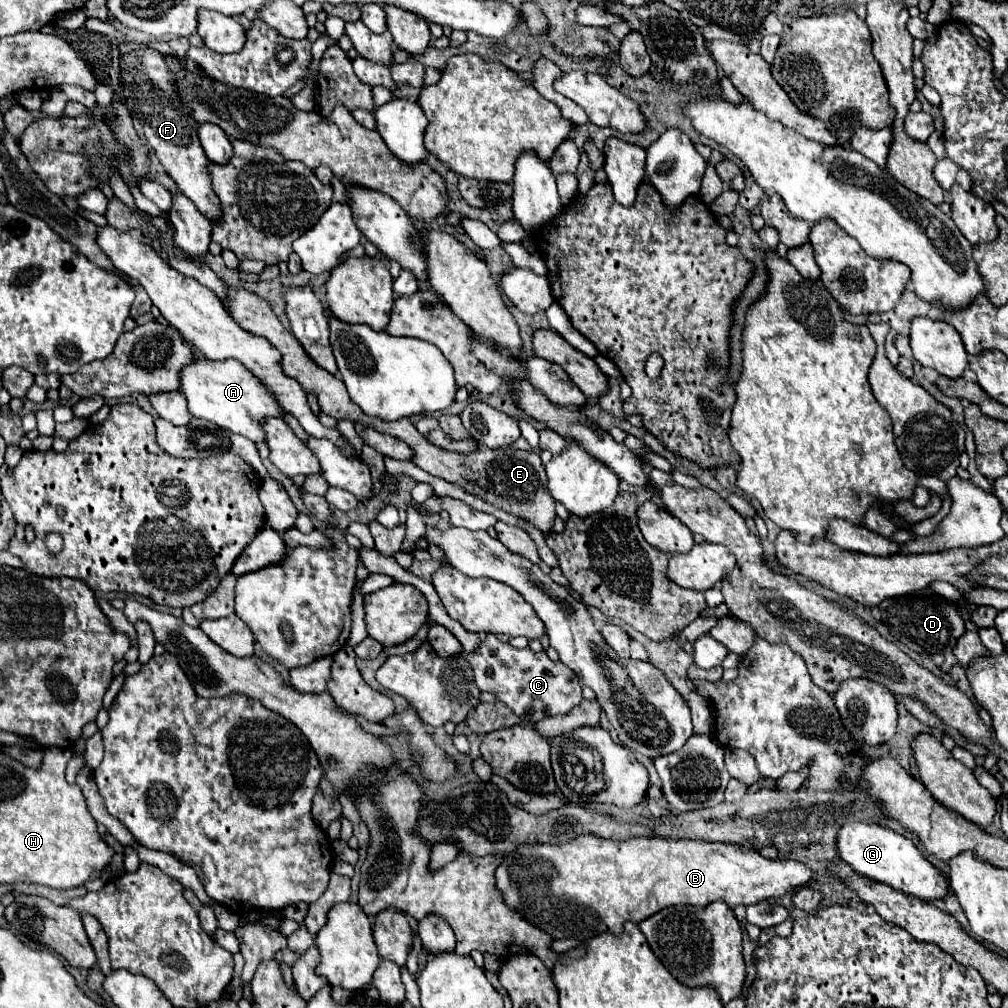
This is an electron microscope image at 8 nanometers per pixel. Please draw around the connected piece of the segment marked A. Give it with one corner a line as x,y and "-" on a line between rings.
195,355
191,363
187,363
179,373
181,387
179,391
187,399
187,409
191,415
207,419
227,431
239,433
251,441
263,441
265,435
261,431
261,421
265,417
283,417
283,409
271,399
271,393
259,383
259,379
249,373
245,365
235,359
211,361

